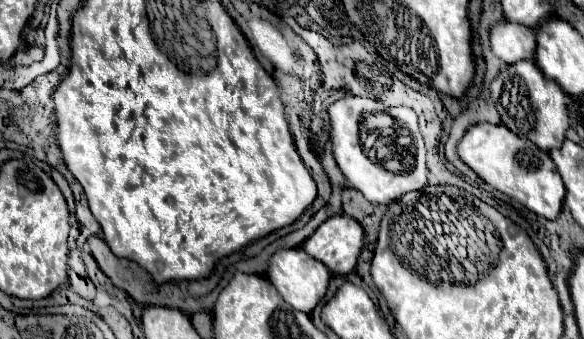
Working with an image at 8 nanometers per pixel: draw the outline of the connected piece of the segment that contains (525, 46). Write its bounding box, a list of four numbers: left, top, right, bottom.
[489,22,535,64]

